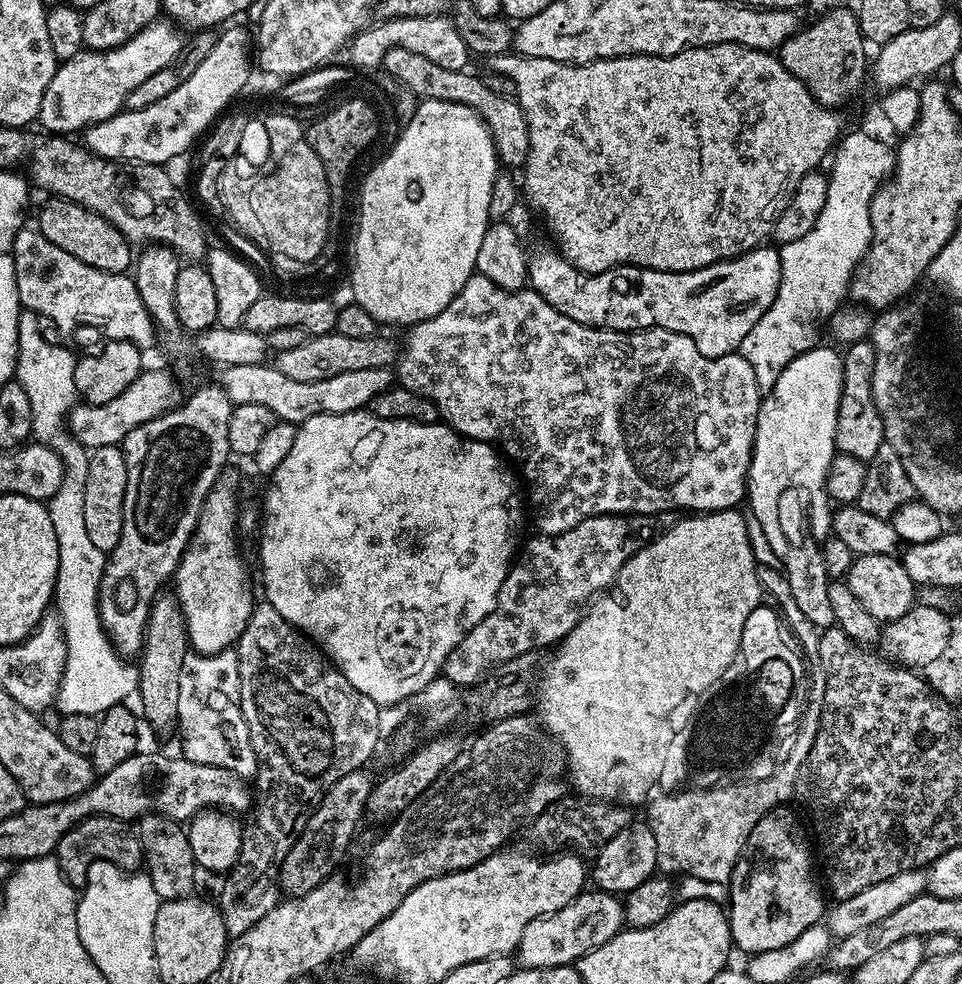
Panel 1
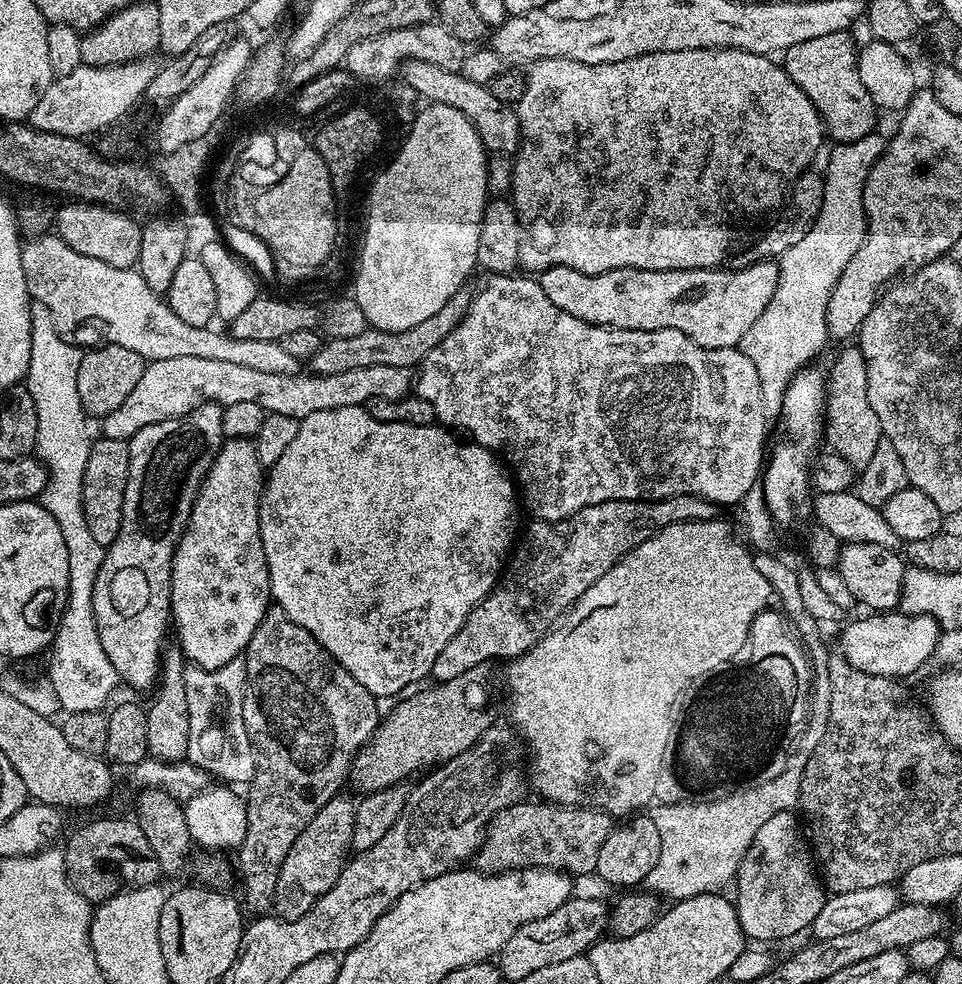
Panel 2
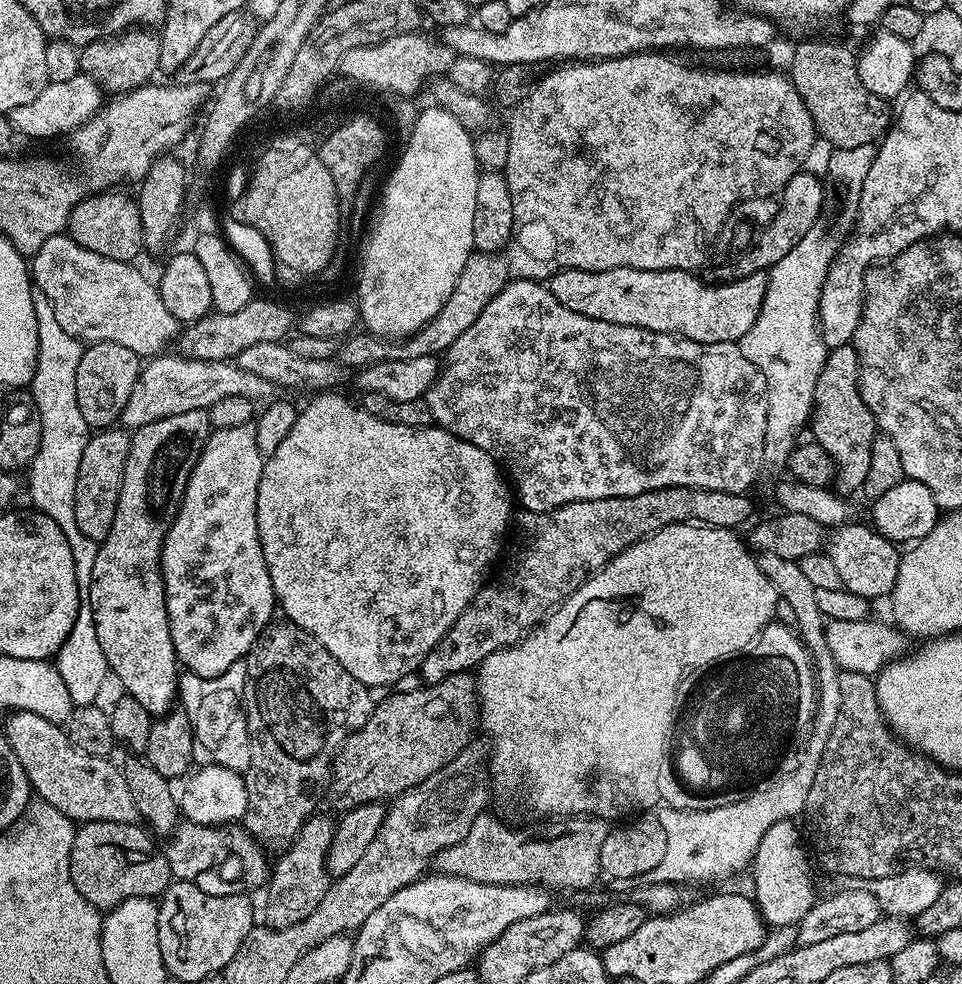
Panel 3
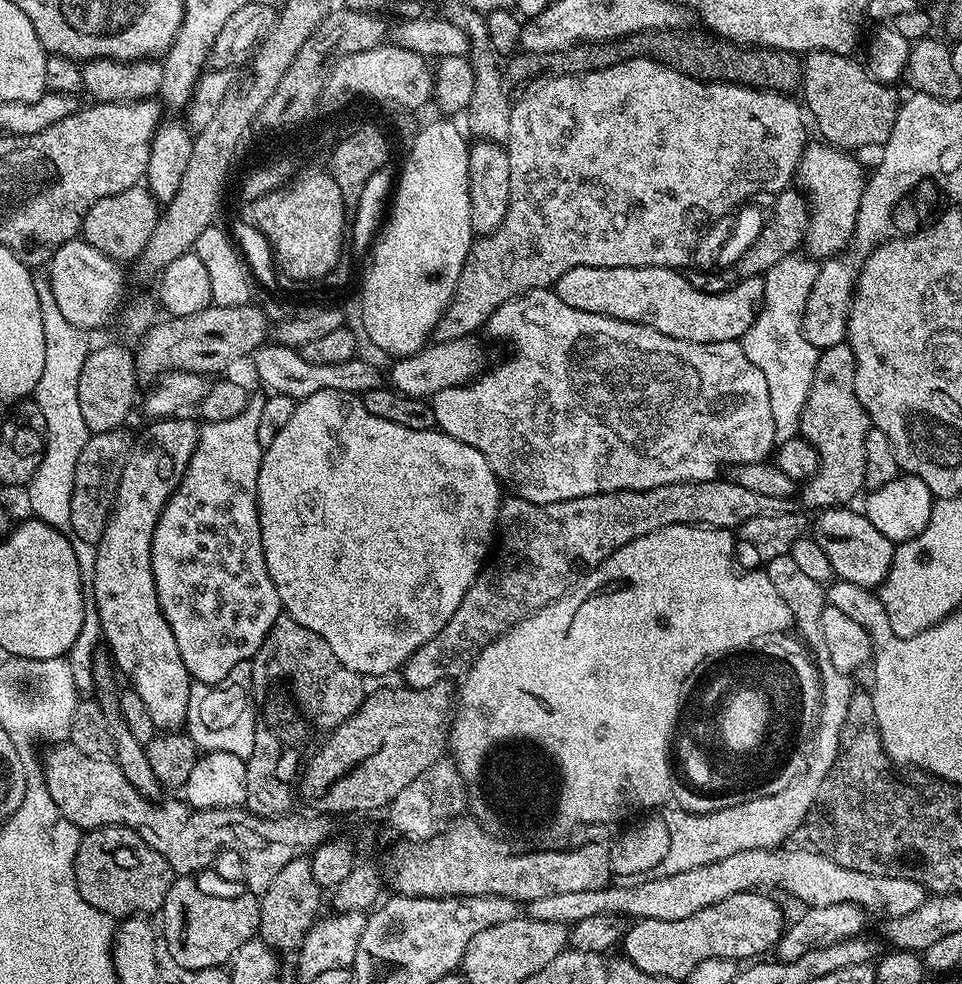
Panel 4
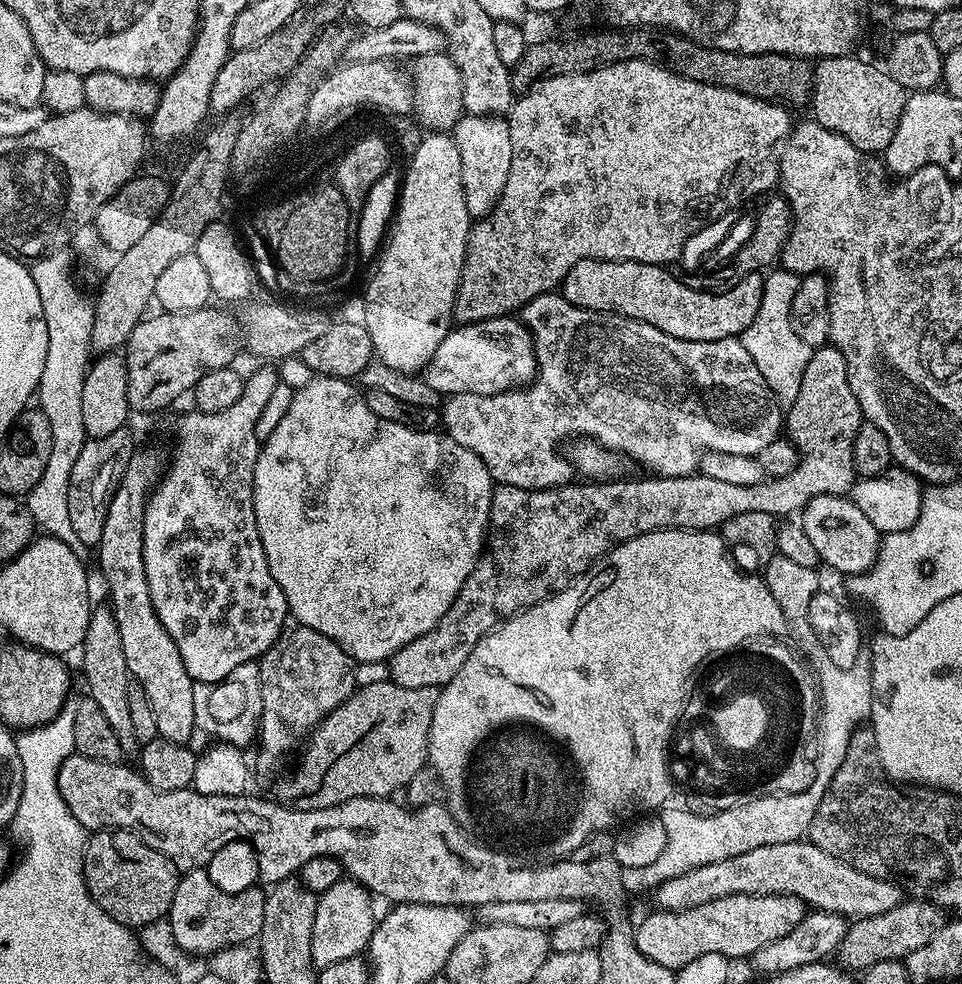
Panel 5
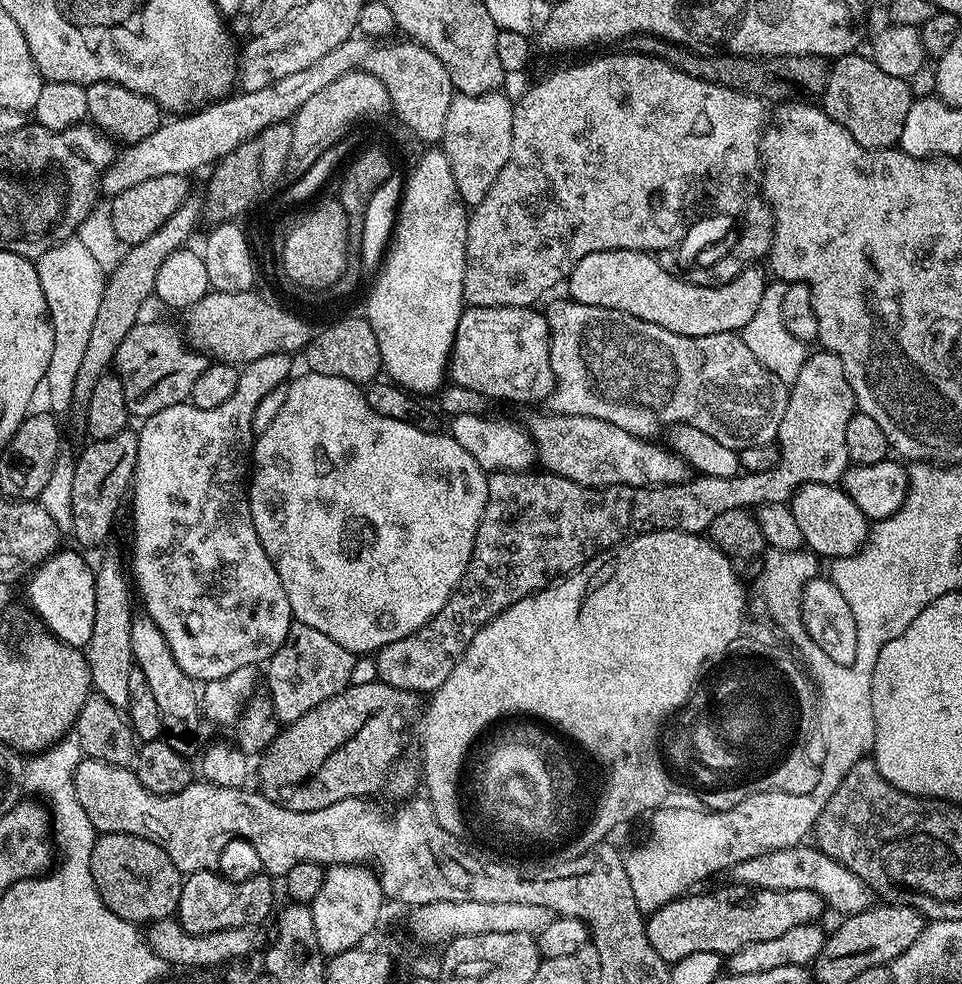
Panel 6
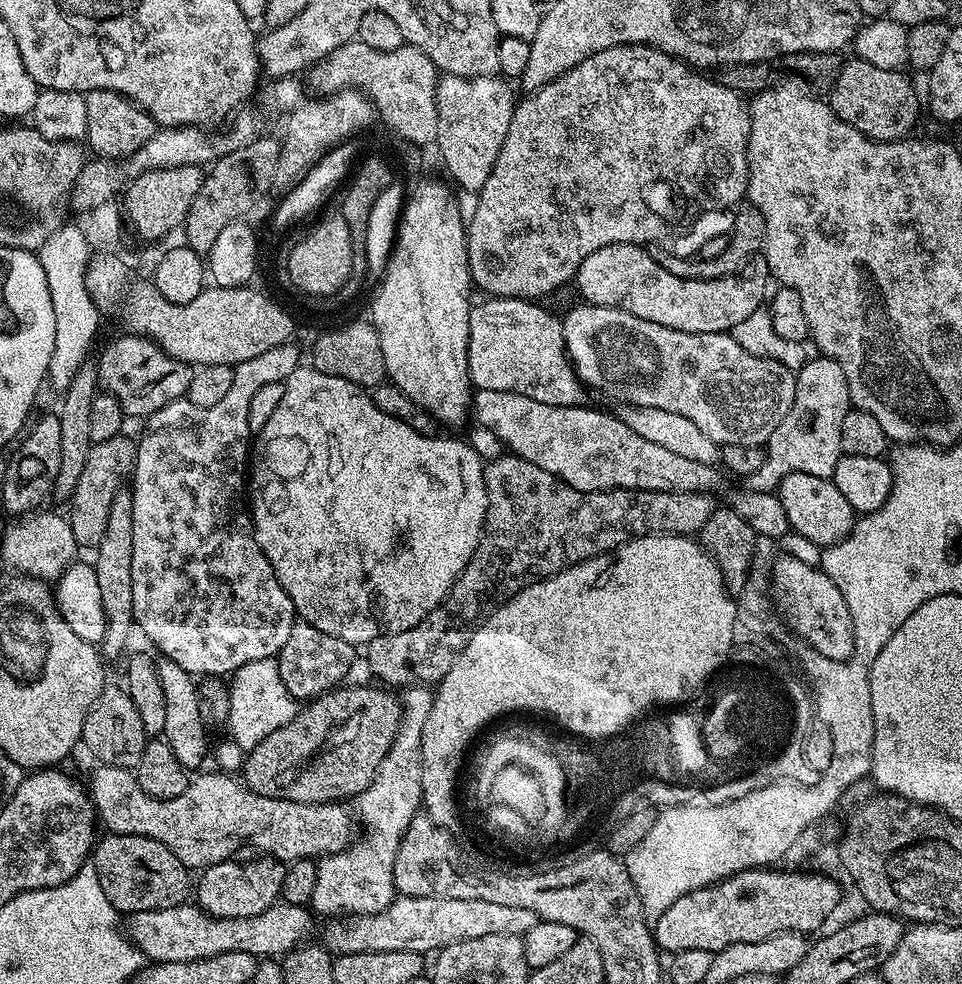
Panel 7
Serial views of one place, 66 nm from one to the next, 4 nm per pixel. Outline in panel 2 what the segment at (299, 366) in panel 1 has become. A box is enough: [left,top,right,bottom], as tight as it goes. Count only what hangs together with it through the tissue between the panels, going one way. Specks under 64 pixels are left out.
[311,290,470,376]

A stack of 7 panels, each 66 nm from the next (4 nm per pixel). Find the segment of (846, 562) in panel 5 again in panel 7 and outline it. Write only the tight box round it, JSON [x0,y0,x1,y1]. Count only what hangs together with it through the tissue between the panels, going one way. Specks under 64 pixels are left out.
[778,472,858,549]

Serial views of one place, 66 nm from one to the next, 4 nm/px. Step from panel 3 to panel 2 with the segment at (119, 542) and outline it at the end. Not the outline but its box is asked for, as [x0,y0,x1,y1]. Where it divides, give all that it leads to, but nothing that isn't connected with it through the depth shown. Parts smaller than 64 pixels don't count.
[92,404,224,689]

